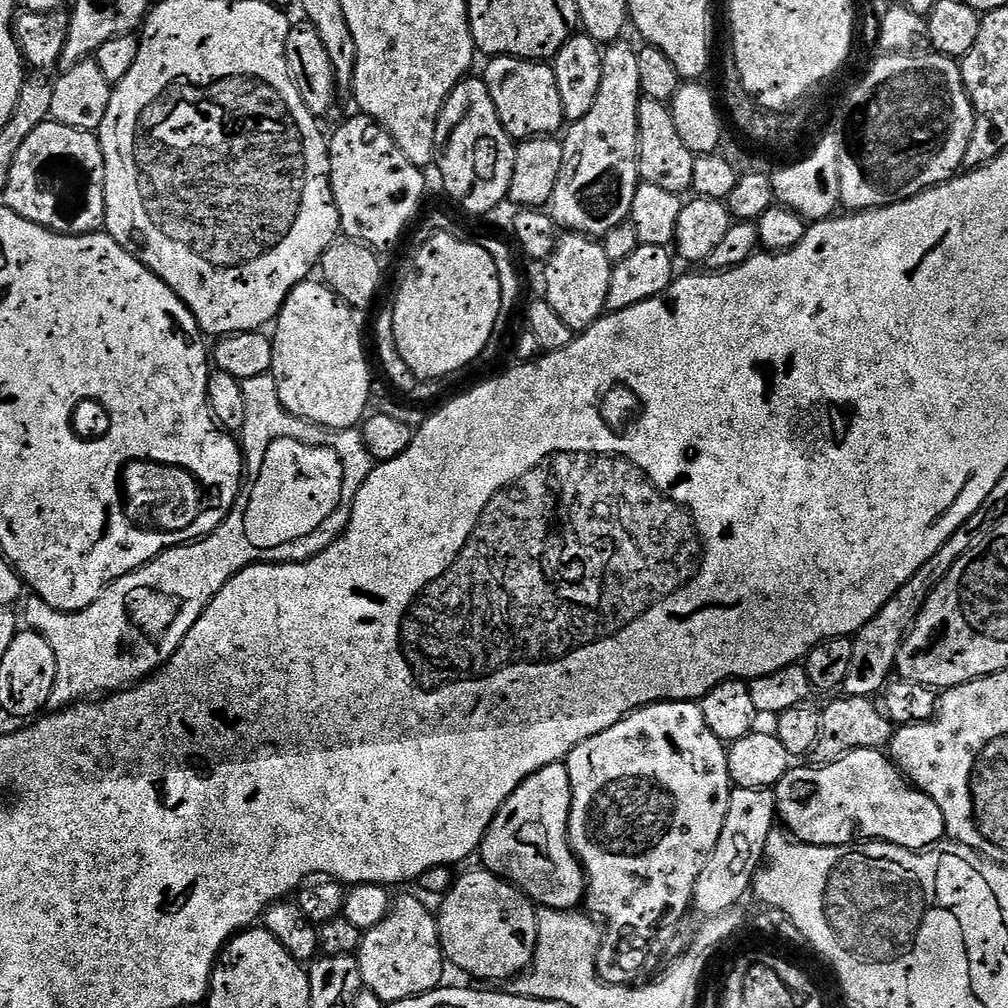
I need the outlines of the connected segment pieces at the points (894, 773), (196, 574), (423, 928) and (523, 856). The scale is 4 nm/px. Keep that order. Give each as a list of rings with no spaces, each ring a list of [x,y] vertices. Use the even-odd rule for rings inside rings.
[[[858,749],[818,767],[822,768],[793,767],[774,789],[779,819],[782,822],[784,819],[785,826],[793,832],[791,835],[799,843],[840,850],[857,842],[883,842],[896,844],[899,848],[928,850],[939,845],[940,839],[945,839],[942,810],[938,810],[926,793],[912,787],[904,773],[883,751]]]
[[[211,535],[199,542],[169,548],[157,556],[151,566],[118,578],[91,606],[80,612],[58,612],[40,596],[29,595],[27,627],[33,632],[39,632],[54,650],[56,685],[52,691],[53,701],[61,700],[61,705],[72,706],[85,698],[100,698],[139,685],[145,678],[161,671],[168,662],[160,648],[164,648],[164,636],[172,636],[172,628],[164,632],[164,624],[172,624],[172,616],[180,616],[180,620],[176,620],[176,636],[186,638],[194,622],[198,622],[200,615],[207,610],[210,601],[218,595],[222,586],[226,586],[224,576],[228,576],[228,572],[236,575],[232,568],[237,572],[243,570],[240,564],[244,566],[240,549],[236,548],[236,556],[232,556],[232,552],[228,552],[228,539],[222,536],[218,544]]]
[[[400,896],[391,901],[391,909],[380,925],[365,931],[360,941],[358,963],[363,987],[374,993],[384,1006],[394,1006],[403,1000],[415,996],[424,996],[427,992],[441,987],[446,969],[444,951],[440,948],[440,935],[436,925],[436,916],[416,896]]]
[[[563,763],[551,764],[534,776],[528,776],[523,784],[516,788],[507,804],[500,809],[500,815],[492,820],[484,835],[484,843],[478,849],[478,856],[484,859],[483,867],[501,880],[516,885],[529,900],[541,908],[552,908],[555,911],[571,913],[579,909],[586,900],[586,877],[580,857],[568,841],[568,823],[572,820],[572,783]]]

